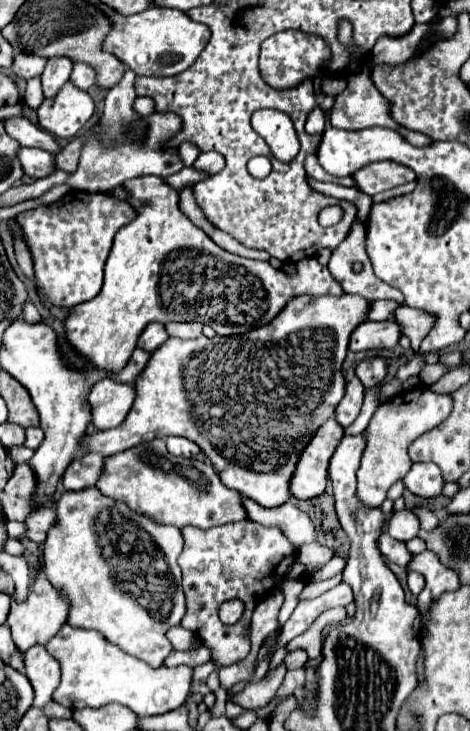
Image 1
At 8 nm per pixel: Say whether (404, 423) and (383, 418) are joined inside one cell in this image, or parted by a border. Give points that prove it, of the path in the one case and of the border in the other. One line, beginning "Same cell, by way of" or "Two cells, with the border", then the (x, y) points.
Same cell, by way of (393, 421)

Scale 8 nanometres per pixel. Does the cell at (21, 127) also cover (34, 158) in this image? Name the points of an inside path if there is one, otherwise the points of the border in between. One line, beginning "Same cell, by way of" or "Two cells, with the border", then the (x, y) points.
Two cells, with the border (21, 146), (37, 147), (38, 149), (45, 149), (46, 151), (49, 151), (51, 154), (55, 154)

